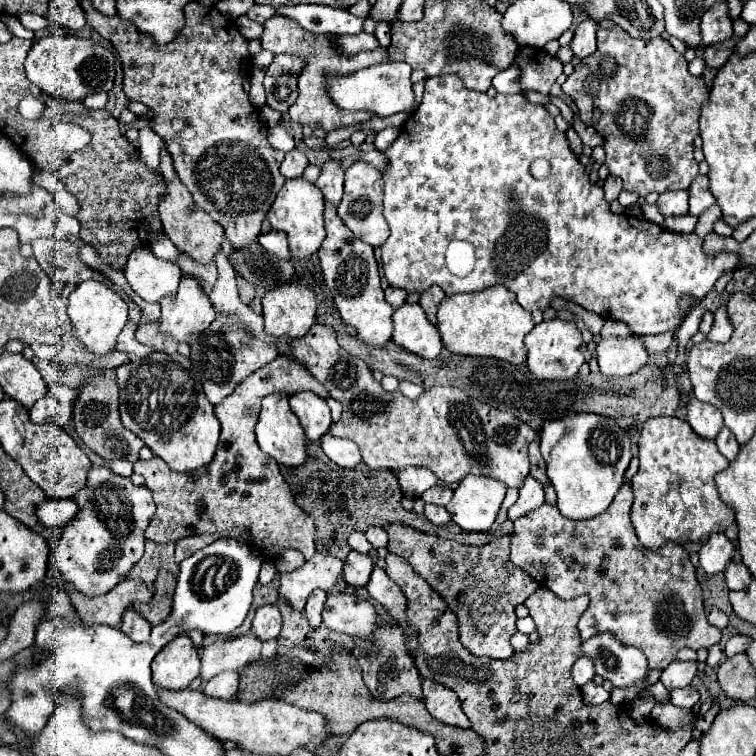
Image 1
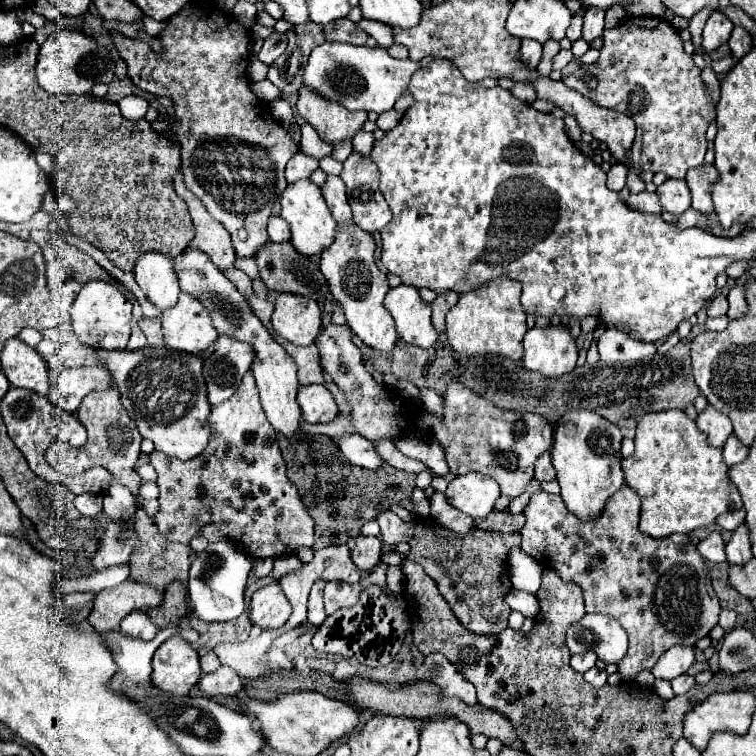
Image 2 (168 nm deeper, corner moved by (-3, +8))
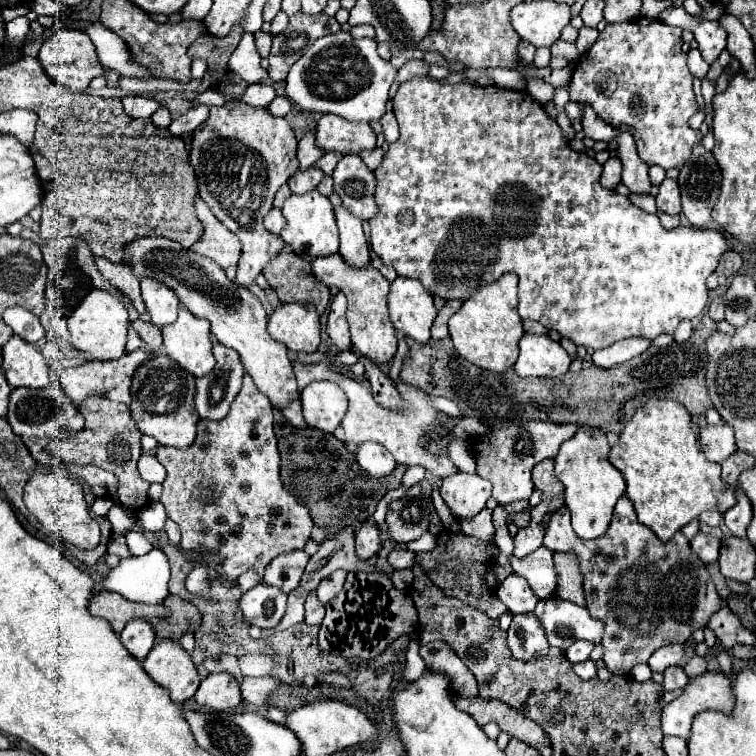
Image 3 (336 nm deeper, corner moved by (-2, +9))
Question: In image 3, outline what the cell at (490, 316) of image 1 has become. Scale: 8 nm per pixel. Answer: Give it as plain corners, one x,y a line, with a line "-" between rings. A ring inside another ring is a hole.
504,273
498,281
484,285
476,295
464,301
458,313
448,321
454,347
470,363
488,371
506,371
518,357
518,341
524,335
522,319
516,311
518,305
518,277
516,273

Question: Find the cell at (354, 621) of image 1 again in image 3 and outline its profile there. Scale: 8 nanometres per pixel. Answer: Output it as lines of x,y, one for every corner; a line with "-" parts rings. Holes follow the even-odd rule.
334,571
330,577
326,577
320,585
318,585
318,589
316,589
316,593
318,593
318,599
326,605
330,599
334,599
340,591
342,591
342,587
344,587
344,581
346,581
346,571

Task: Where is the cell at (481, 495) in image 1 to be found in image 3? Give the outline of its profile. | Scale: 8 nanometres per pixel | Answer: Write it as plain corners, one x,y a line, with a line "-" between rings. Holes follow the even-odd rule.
458,471
444,477
440,495
456,519
472,519
484,509
486,501
490,499
492,485
476,473
470,475

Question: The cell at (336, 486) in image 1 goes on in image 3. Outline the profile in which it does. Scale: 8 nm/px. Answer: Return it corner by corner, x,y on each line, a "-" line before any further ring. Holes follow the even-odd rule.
274,409
274,431
278,439
278,449
282,457
280,465
280,479
284,487
302,503
308,507
310,517
314,521
312,539
316,543
322,543
326,537
342,531
344,527
360,527
362,523
370,521
378,501
386,495
390,489
398,489
402,483
402,475
406,467
398,467
390,477
370,477
366,475
356,455
346,449
342,441
338,441
330,433
322,433
318,429
298,429
288,425
284,415

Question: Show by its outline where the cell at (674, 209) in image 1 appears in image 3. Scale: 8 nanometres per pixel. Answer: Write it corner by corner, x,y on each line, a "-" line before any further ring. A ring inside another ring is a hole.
664,179
660,185
660,191
656,195
656,207
668,215
680,213
680,189
674,179

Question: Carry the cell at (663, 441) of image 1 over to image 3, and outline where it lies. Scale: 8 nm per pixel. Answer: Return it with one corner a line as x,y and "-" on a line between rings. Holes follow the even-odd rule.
652,399
642,409
638,409
634,417
624,425
620,443
608,453
608,461
614,463
626,479
626,495
634,503
638,519
646,527
650,527
662,541
670,541
678,529
696,519
702,511
716,509
724,513
736,501
734,489
726,487
720,479
720,465
708,461
700,451
696,431
698,427
692,423
692,417
682,403
672,399

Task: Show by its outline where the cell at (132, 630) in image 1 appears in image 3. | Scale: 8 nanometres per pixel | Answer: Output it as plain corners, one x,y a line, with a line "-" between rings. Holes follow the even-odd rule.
130,621
120,635
120,641
130,651
132,657
142,661
154,647
156,637
148,621

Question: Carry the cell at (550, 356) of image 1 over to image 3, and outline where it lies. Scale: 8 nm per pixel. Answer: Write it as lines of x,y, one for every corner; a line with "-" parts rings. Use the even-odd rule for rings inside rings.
524,333
514,371
520,377
560,377
570,367
570,355
548,335

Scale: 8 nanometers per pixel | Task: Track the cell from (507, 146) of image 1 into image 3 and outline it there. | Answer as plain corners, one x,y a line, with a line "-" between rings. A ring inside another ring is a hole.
414,77
400,85
392,103
394,103
392,109
394,117
400,125
400,139
390,145
380,167
374,171
378,215
370,219
370,245
374,253
382,259
382,263
394,267
398,275
422,281
428,293
438,295
446,301
448,299
466,301
486,283
500,279
502,273
506,271
512,271
520,277
520,317
538,321
544,327
558,331
562,337
570,339
576,347
602,349
624,337
654,339
660,333
672,335
682,319
694,319
700,315
700,311
708,301
706,277
716,269
720,255
728,251
726,237
714,229
694,229
684,225
668,231
660,225
656,215
650,215
640,207
632,205
626,195
618,195
616,191
604,189
600,185
602,165
588,155
572,151
570,145
564,141
558,123
552,117
548,117
544,107
536,99
532,99
528,91
502,89
496,85
480,87
468,83
442,85
426,77

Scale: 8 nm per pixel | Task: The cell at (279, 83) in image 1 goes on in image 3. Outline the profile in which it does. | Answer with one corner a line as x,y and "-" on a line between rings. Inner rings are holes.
298,11
294,17
290,17
288,27
272,39
272,49
268,57
270,79
284,81
290,65
302,55
302,51
306,51
316,39
336,31
340,31
340,23
334,17
326,17
324,13
306,15

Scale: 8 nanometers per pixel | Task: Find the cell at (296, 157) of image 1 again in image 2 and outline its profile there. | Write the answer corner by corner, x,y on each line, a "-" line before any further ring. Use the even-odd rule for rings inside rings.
299,150
299,152
287,162
285,178
287,178
287,182
297,182
297,180
301,180
301,178
309,178
315,168
319,168
319,160

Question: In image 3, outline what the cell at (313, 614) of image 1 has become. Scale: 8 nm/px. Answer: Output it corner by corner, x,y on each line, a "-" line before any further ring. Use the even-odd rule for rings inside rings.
310,591
306,597
306,619
304,619
304,623
320,625
322,619
324,619
324,605
318,601
316,591

